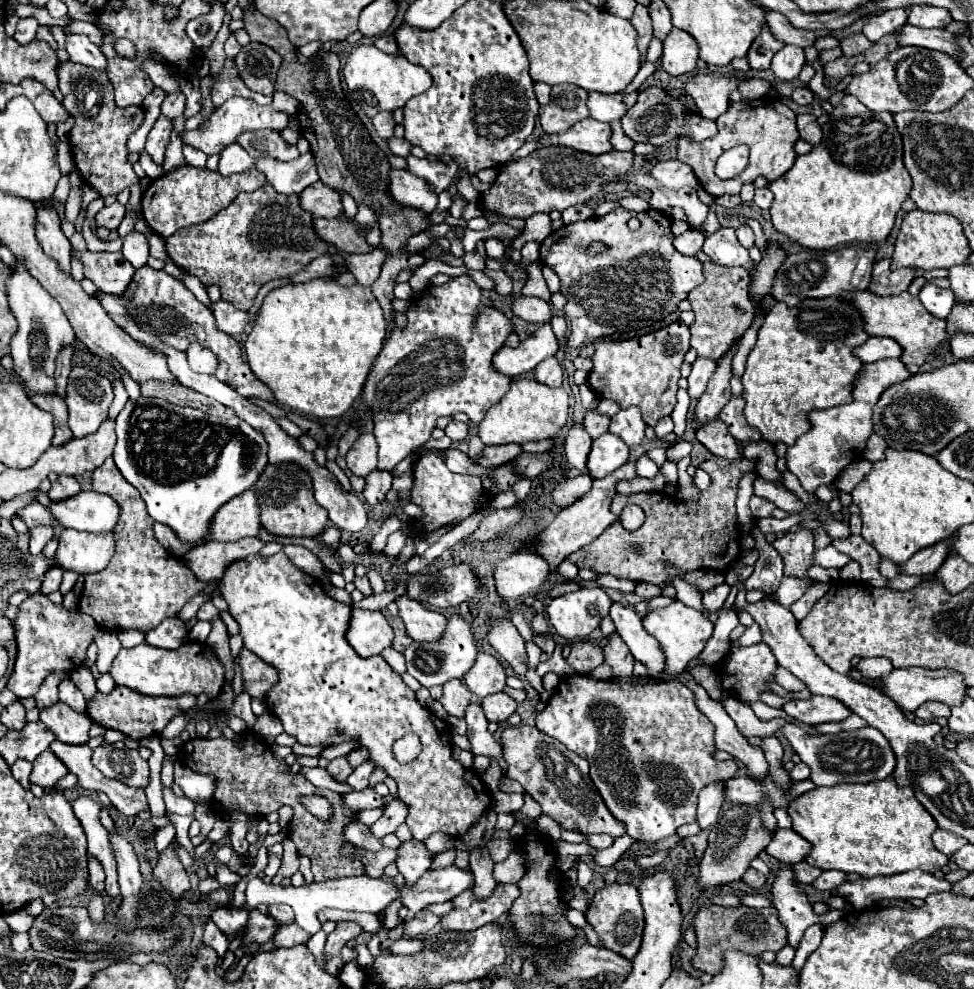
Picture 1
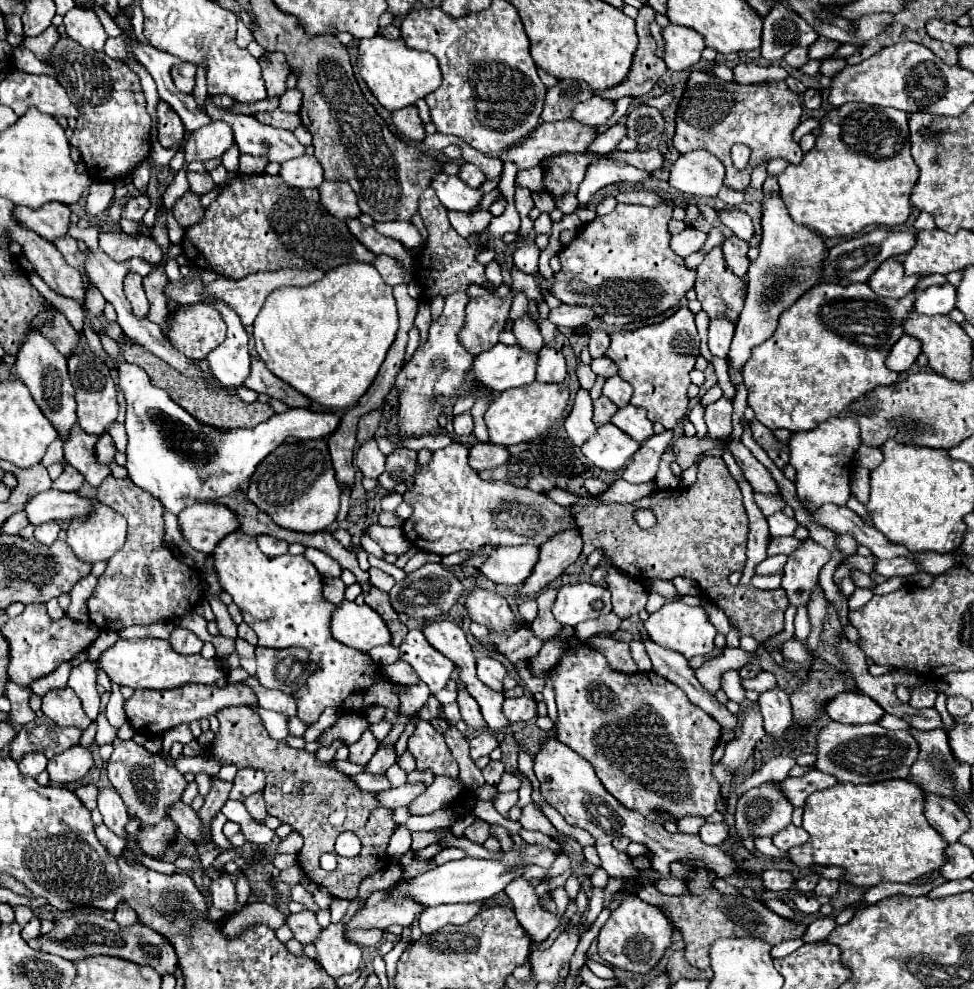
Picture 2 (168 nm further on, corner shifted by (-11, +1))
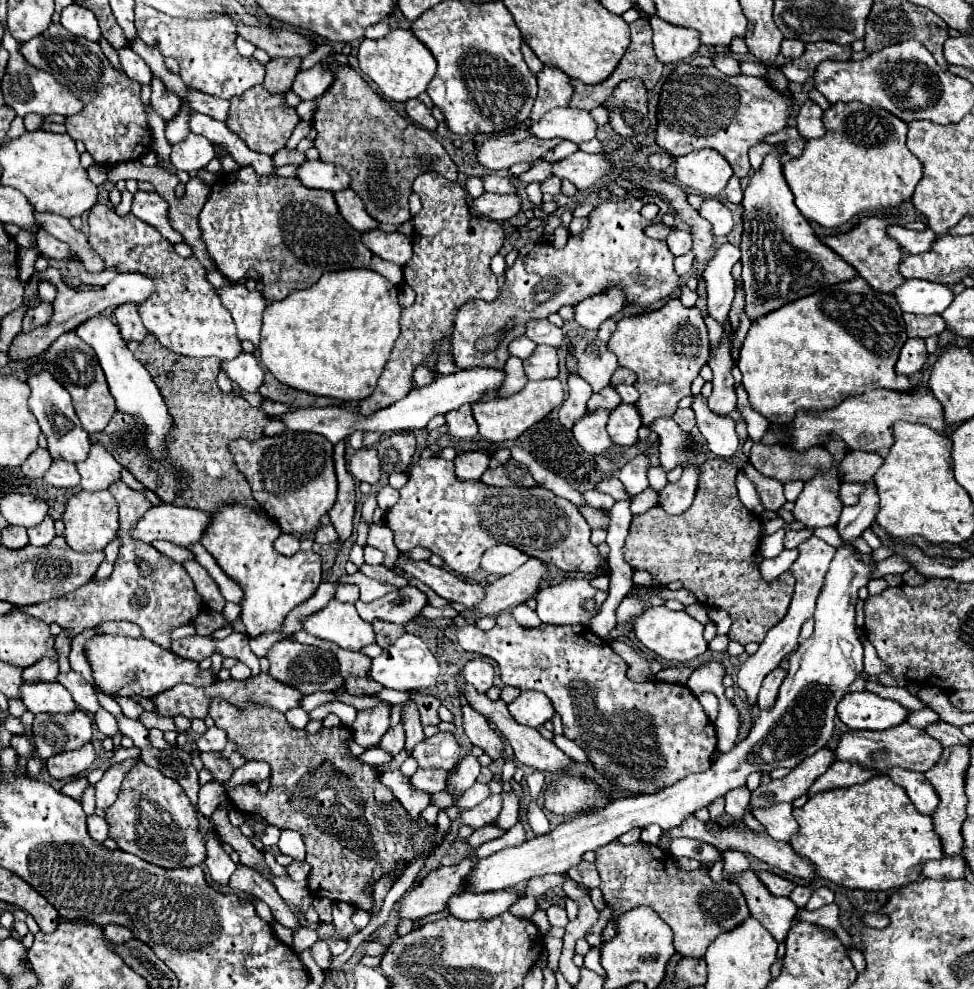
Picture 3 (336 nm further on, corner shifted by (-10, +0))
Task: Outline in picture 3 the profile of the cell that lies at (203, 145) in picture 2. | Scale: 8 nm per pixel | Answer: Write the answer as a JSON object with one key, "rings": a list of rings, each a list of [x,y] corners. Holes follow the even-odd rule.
{"rings":[[[190,134],[186,140],[172,146],[170,160],[176,166],[176,170],[184,172],[198,172],[206,168],[206,164],[214,158],[214,146],[210,140],[198,134]]]}

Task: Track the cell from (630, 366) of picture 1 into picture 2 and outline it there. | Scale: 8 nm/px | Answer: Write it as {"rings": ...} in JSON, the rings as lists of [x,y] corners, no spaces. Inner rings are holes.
{"rings":[[[681,307],[675,315],[657,325],[641,327],[637,331],[613,331],[611,345],[605,355],[619,367],[619,377],[631,383],[631,403],[647,409],[651,423],[661,423],[663,427],[673,429],[689,409],[689,373],[695,367],[699,343],[695,315],[687,307]]]}

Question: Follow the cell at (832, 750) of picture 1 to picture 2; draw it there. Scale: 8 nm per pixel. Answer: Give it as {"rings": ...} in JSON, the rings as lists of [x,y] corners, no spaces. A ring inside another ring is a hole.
{"rings":[[[831,723],[817,733],[817,763],[815,767],[833,775],[839,783],[879,783],[887,779],[907,779],[913,761],[917,759],[917,743],[909,731],[887,731],[877,723],[843,725]]]}

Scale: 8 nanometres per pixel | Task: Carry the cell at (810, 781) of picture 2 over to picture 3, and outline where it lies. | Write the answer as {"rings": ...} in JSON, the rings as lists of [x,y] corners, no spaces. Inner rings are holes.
{"rings":[[[836,760],[820,778],[816,778],[816,782],[810,786],[808,796],[816,794],[816,792],[832,790],[832,788],[844,788],[844,786],[862,784],[862,782],[870,780],[872,776],[874,776],[872,770],[866,770],[860,764],[856,764],[856,762]]]}

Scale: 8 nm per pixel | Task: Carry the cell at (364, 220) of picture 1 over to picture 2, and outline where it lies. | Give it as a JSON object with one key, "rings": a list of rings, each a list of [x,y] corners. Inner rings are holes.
{"rings":[[[385,221],[385,223],[375,223],[373,225],[381,235],[389,235],[399,239],[407,249],[413,249],[417,245],[421,245],[421,235],[415,229],[413,223],[407,221]]]}

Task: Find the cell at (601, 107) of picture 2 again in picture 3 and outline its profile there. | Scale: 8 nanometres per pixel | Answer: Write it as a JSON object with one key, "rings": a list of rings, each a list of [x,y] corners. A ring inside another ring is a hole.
{"rings":[[[554,108],[546,112],[538,122],[528,126],[528,132],[536,138],[560,138],[570,142],[586,142],[596,136],[596,124],[590,112],[576,112],[574,108]]]}

